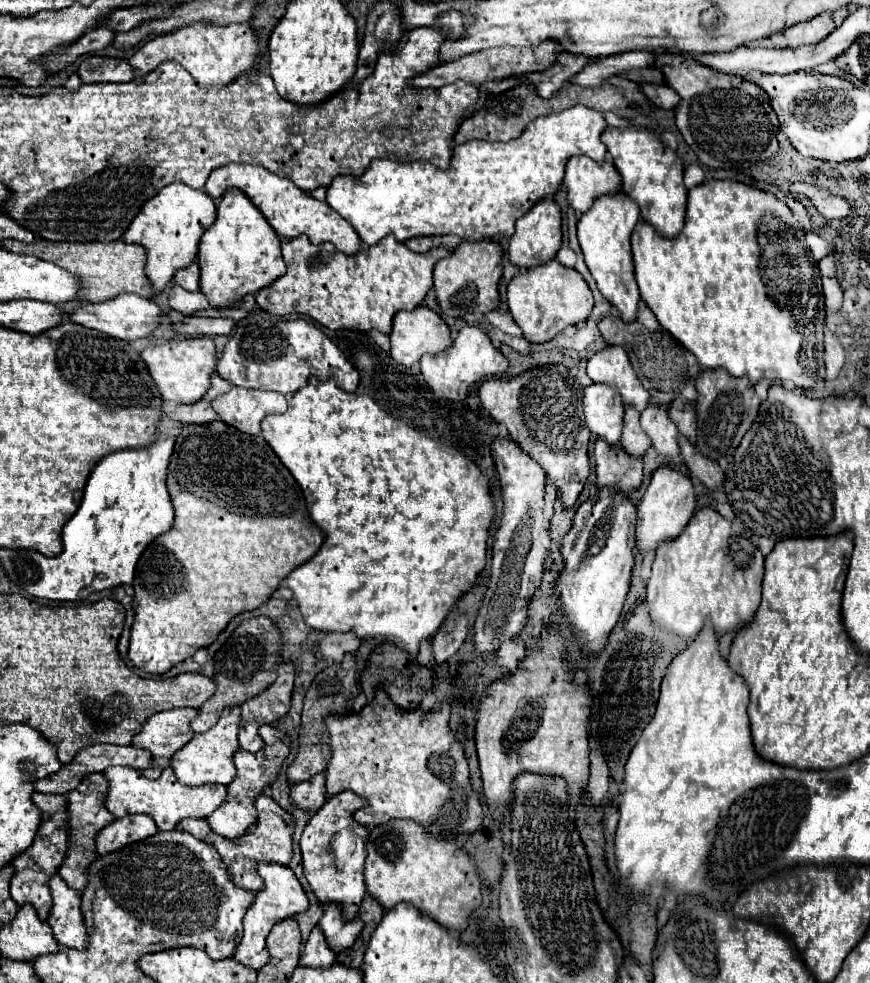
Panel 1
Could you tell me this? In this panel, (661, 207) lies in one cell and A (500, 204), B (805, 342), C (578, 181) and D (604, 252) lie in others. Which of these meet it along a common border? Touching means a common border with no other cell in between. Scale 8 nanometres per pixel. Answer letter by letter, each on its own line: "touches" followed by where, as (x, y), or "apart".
A: touches (604, 143)
B: touches (683, 221)
C: touches (618, 171)
D: touches (633, 200)

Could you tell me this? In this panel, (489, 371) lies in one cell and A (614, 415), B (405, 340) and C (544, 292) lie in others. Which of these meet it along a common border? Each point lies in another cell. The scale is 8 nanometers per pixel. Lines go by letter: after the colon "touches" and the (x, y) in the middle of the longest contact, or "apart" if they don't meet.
A: apart
B: touches (438, 353)
C: apart

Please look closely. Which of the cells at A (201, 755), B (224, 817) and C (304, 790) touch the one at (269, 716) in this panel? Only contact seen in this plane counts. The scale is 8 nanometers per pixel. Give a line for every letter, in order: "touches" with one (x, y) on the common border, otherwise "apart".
A: touches (239, 728)
B: touches (260, 737)
C: apart

